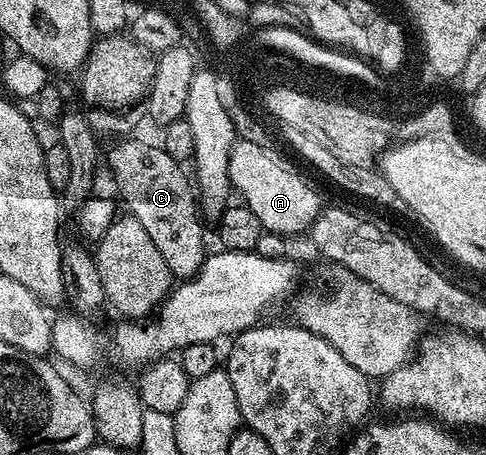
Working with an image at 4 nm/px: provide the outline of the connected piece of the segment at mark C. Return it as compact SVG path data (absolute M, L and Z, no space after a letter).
M126 136L115 141L110 151L105 151L104 162L110 165L110 174L114 177L117 197L126 201L125 209L140 220L140 225L148 231L148 237L156 240L156 249L164 256L171 275L175 279L185 280L200 272L208 253L206 242L202 239L202 220L199 199L196 197L192 178L182 171L183 163L168 156L161 146L150 142L141 142L138 136Z

